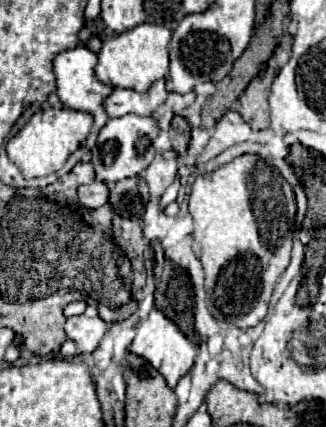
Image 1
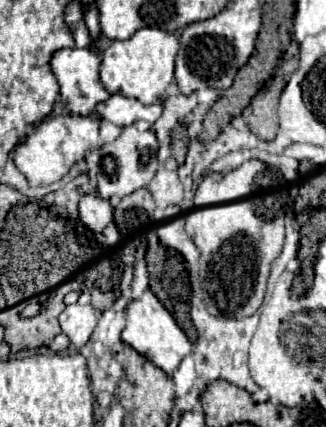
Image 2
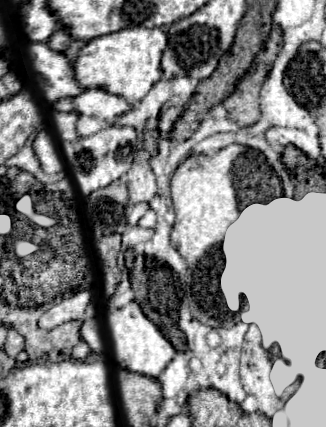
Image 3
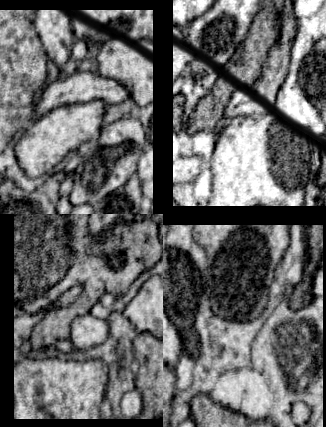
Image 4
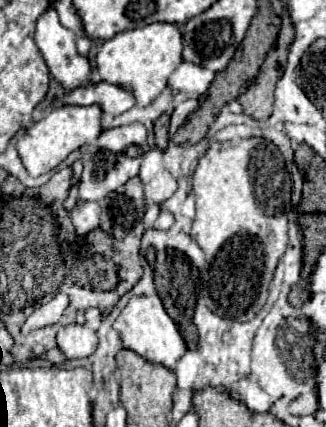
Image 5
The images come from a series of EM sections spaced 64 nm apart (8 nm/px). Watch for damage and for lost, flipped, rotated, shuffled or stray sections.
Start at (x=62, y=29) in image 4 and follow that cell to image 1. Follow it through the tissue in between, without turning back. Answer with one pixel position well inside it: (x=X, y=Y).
(x=75, y=68)

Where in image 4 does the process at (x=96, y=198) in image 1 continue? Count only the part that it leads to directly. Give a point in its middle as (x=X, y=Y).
(x=105, y=217)

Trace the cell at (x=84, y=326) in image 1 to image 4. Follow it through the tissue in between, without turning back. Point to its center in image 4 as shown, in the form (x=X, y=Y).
(x=87, y=332)

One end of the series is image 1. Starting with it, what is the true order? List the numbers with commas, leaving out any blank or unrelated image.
1, 2, 3, 5, 4

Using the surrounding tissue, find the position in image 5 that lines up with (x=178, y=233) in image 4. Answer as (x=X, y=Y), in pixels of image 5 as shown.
(x=176, y=229)

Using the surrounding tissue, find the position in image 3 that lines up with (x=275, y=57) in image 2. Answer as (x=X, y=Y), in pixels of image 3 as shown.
(x=257, y=47)

